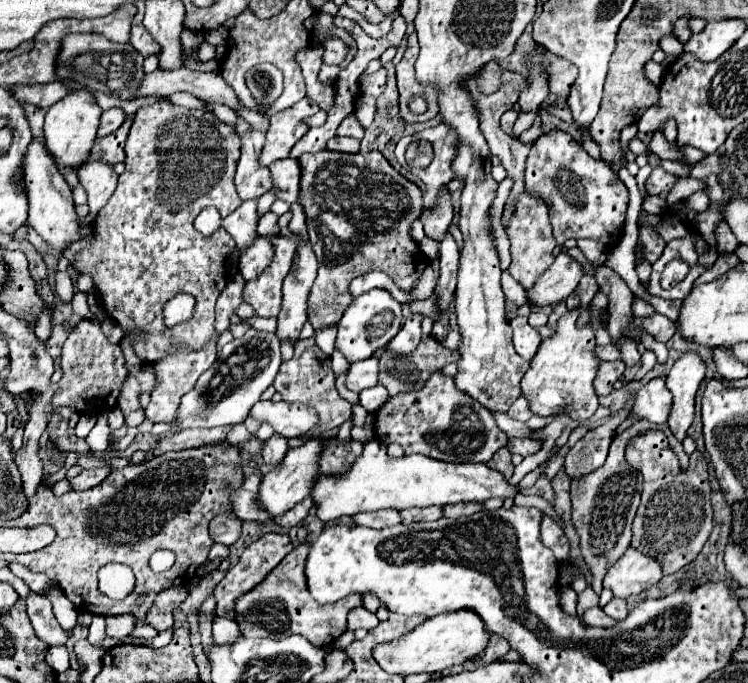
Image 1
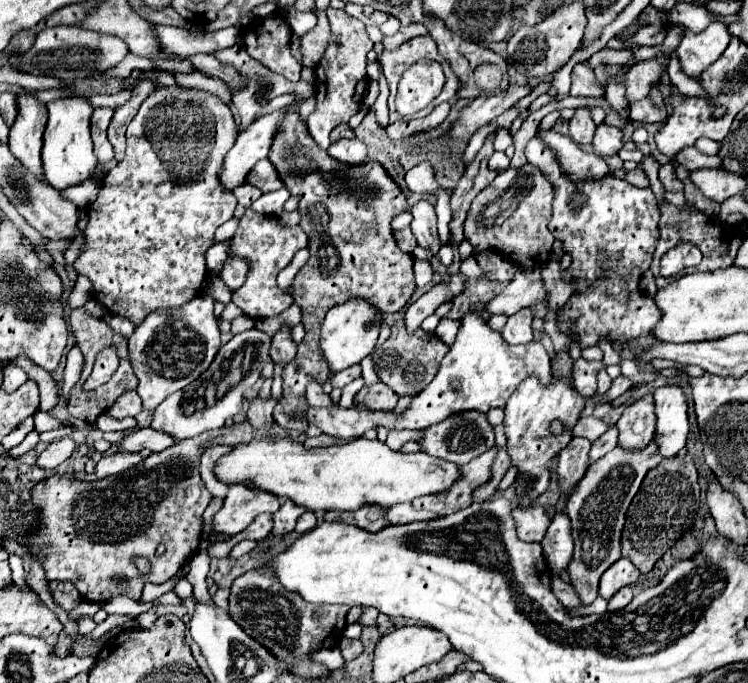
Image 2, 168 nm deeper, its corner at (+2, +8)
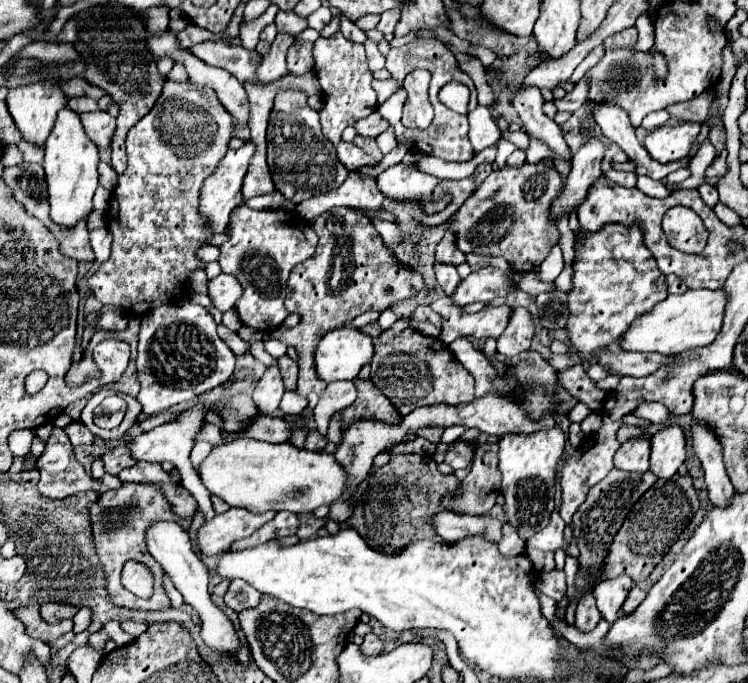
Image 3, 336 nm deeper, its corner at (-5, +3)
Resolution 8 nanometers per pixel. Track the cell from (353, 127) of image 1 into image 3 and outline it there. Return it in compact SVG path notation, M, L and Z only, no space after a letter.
M341 142L337 146L337 158L347 166L347 168L359 168L359 166L375 166L375 158L371 158L369 154L365 154L359 146L355 146L353 142Z

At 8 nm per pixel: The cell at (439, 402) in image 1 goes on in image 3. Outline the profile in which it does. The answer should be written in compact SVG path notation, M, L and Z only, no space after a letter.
M457 440L449 444L445 454L445 464L449 464L451 468L467 468L471 466L473 456L475 456L475 446L467 440Z

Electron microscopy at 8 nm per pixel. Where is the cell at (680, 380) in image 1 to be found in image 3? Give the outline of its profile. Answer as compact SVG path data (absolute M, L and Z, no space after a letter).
M663 426L651 440L651 466L657 478L671 478L687 458L687 438L681 426Z

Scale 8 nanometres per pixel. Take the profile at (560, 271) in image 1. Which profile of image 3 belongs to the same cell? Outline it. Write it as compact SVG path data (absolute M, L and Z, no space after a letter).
M437 298L435 302L431 302L431 308L443 316L443 330L439 338L449 344L461 336L499 338L503 328L507 328L507 320L511 320L513 306L485 306L477 314L463 316L461 308L451 304L449 298Z

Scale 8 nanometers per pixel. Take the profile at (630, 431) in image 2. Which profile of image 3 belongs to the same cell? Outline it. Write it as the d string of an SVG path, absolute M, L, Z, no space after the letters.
M651 438L649 440L627 440L615 454L615 468L629 472L645 472L649 468Z

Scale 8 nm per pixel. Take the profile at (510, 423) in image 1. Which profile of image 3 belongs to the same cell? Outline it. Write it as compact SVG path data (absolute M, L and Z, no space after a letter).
M621 426L619 432L617 432L617 440L625 442L625 440L629 440L633 436L643 436L643 434L645 434L645 430L641 430L637 426Z

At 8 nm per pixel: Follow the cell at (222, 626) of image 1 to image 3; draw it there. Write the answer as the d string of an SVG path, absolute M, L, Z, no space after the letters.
M229 378L227 382L223 382L221 386L213 388L211 392L203 392L203 396L199 396L189 408L185 408L183 412L177 414L175 420L171 422L165 422L163 426L157 426L153 428L151 432L143 432L141 436L137 436L135 440L131 440L131 456L135 460L147 460L147 462L159 462L159 458L165 458L169 460L171 464L175 464L175 468L179 468L181 472L181 478L183 478L183 486L191 492L191 496L195 496L197 504L199 504L199 510L203 512L205 520L211 520L215 516L213 508L211 508L211 496L209 492L205 490L205 486L201 484L201 478L193 472L193 466L191 466L191 460L189 460L189 454L195 446L195 440L197 440L197 434L201 432L201 428L205 426L205 414L209 410L215 410L217 412L217 404L219 404L219 398L223 398L229 388L233 386L233 378Z

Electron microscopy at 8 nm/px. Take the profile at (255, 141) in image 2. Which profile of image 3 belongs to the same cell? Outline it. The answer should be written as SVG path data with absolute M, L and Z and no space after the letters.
M247 142L247 144L243 144L237 150L229 150L227 156L219 162L215 174L205 180L203 190L201 190L199 210L201 210L201 214L207 216L211 232L221 234L227 228L227 224L229 224L229 214L233 212L233 208L237 208L239 204L243 204L241 184L243 184L243 176L247 174L247 164L251 160L251 154L255 154L255 150L257 150L257 146L253 142Z

